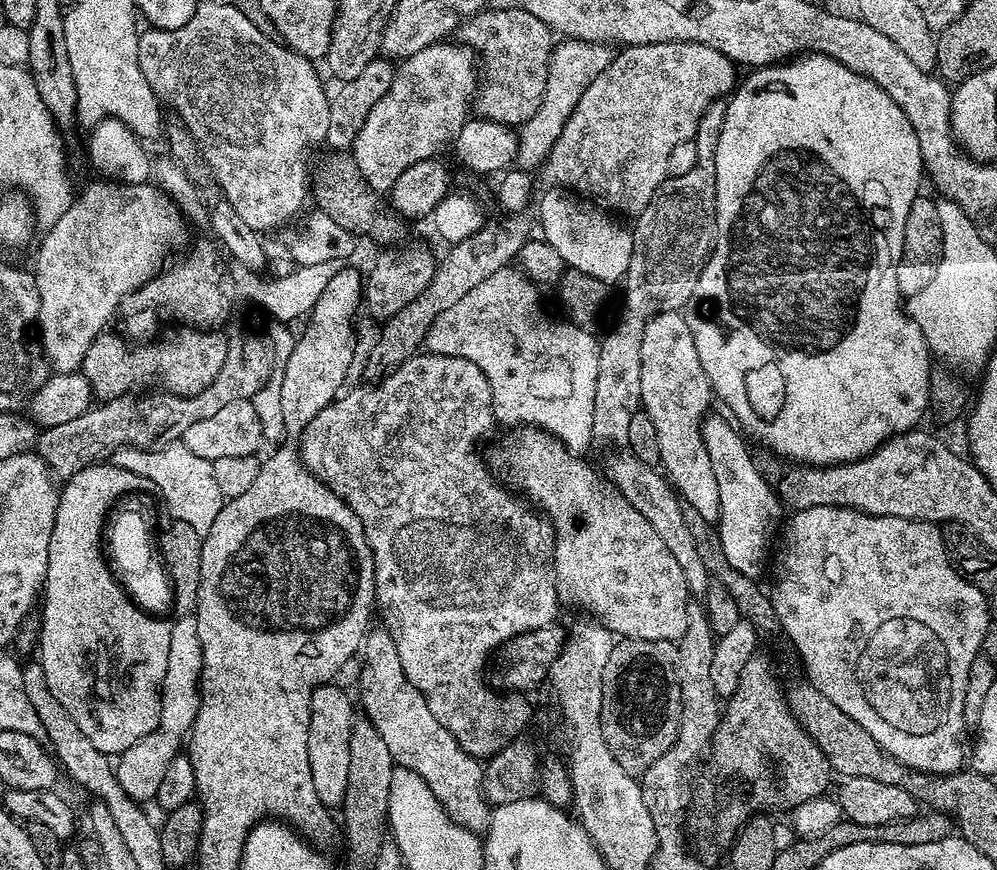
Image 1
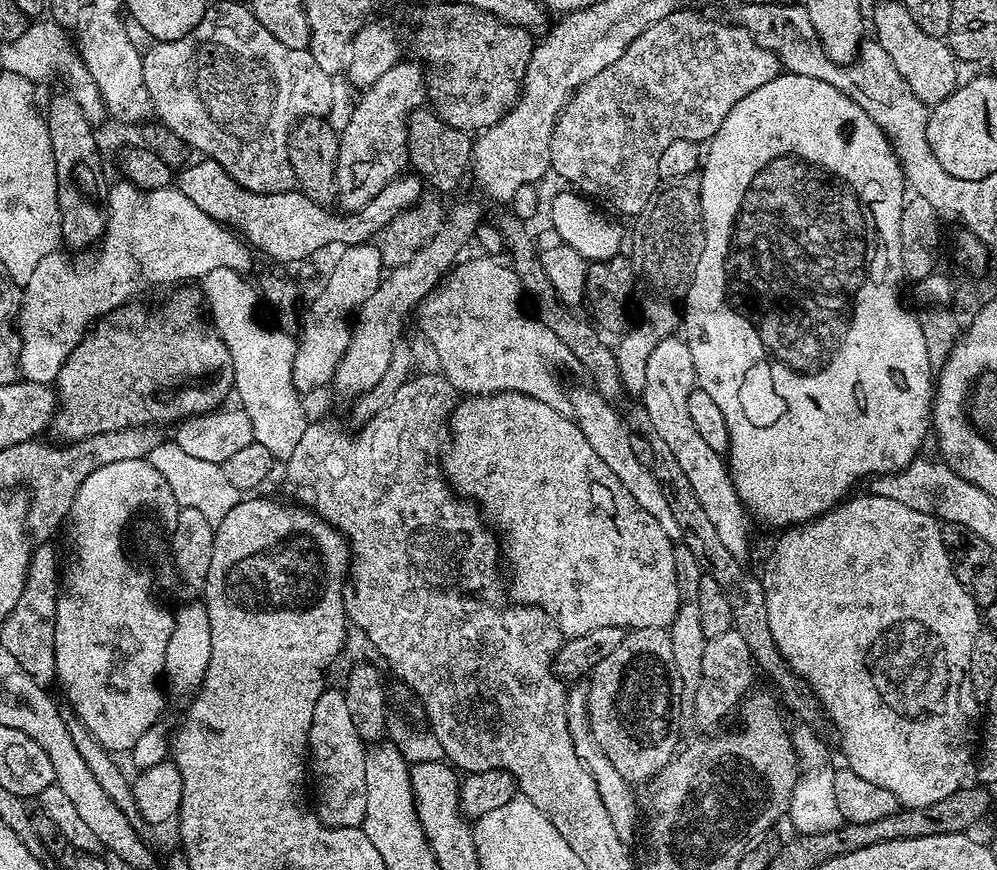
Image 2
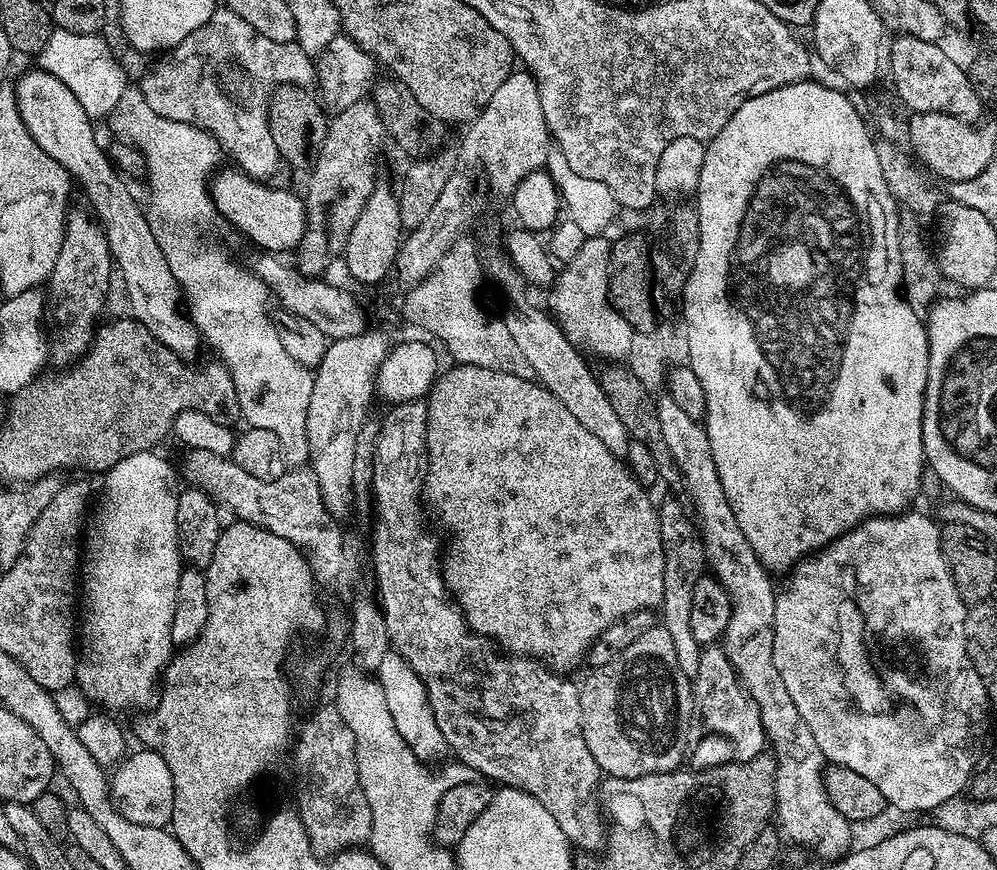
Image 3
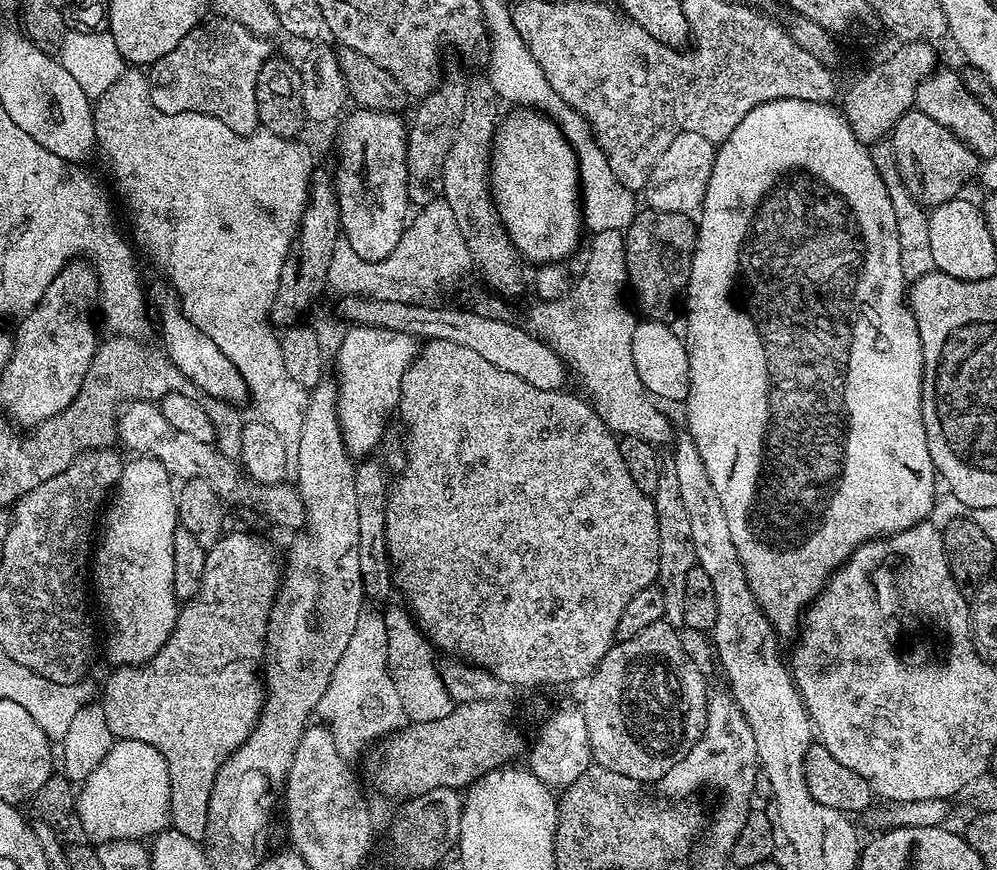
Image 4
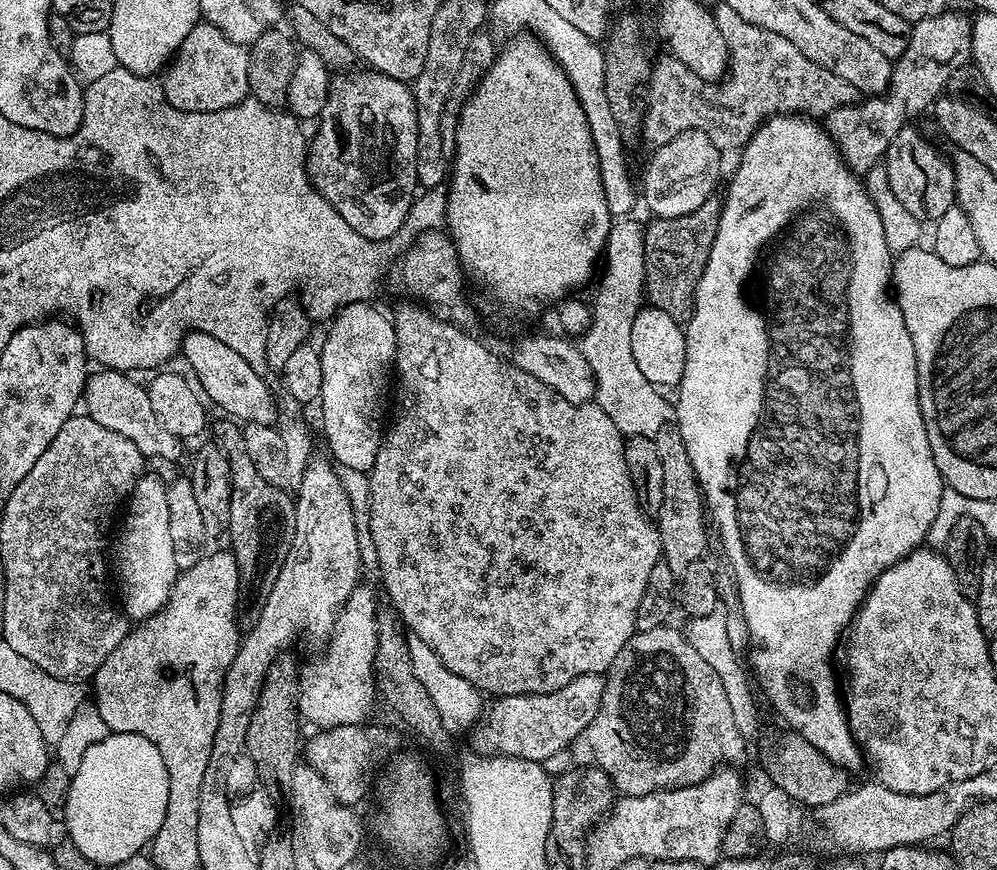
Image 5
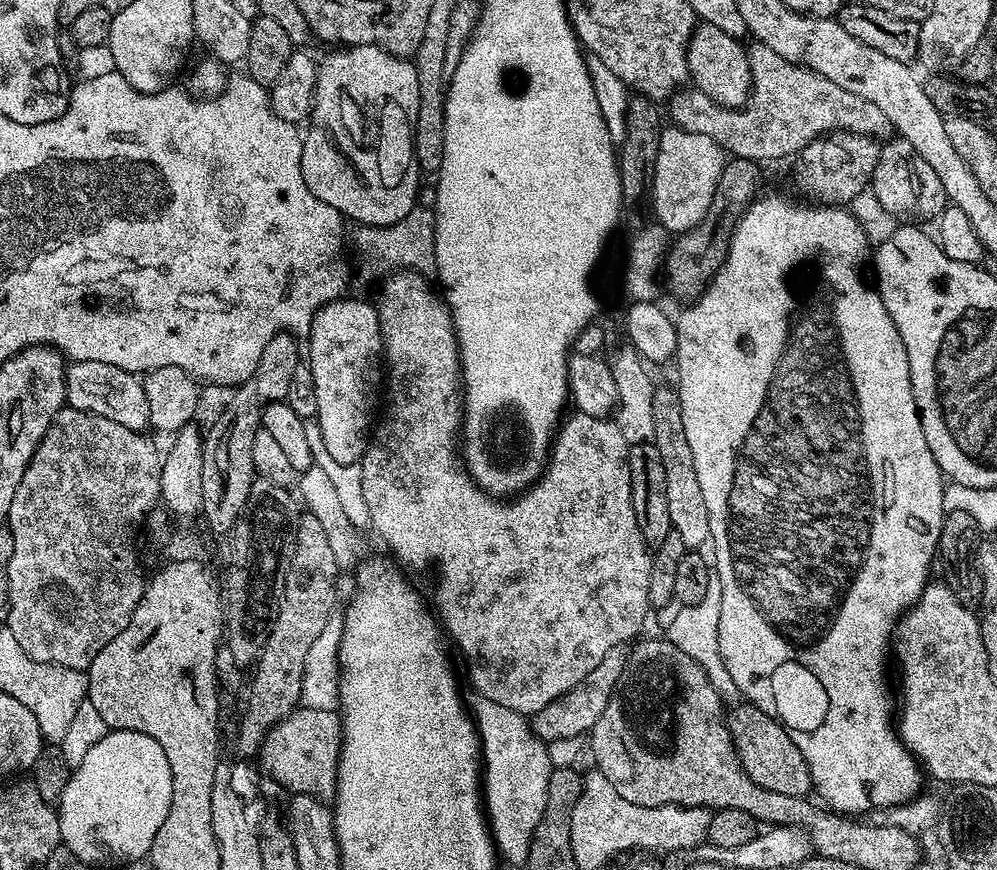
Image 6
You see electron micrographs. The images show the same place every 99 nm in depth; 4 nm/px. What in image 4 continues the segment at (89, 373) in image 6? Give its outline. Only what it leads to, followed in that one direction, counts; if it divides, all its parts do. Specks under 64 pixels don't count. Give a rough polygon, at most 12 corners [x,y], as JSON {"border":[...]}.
{"border":[[133,399],[116,430],[173,481],[208,480],[280,528],[305,527],[291,483],[258,484],[235,459],[170,426],[159,403]]}

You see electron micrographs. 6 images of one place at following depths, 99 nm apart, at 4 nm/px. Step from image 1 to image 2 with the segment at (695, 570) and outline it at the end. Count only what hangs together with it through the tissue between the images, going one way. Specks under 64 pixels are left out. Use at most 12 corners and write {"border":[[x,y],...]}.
{"border":[[591,386],[571,417],[626,494],[679,537],[662,489],[630,450],[625,417]]}

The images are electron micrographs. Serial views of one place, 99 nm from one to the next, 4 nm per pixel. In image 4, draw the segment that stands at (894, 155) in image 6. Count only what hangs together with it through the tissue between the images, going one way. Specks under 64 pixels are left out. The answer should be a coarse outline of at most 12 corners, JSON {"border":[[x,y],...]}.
{"border":[[919,110],[890,139],[925,210],[957,199],[976,153]]}

